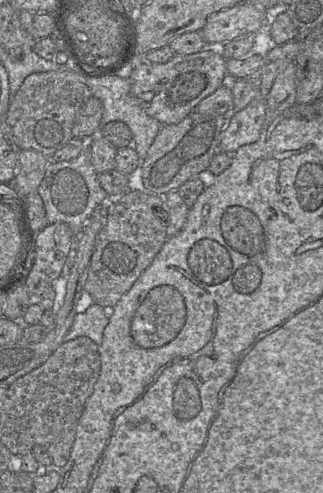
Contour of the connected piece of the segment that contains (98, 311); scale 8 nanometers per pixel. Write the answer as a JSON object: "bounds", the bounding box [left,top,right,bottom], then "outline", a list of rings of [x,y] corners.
{"bounds":[64,304,110,346],"outline":[[[92,304],[82,313],[76,313],[70,330],[64,337],[64,342],[77,337],[89,337],[98,346],[101,345],[104,329],[109,322],[110,314],[98,304]]]}

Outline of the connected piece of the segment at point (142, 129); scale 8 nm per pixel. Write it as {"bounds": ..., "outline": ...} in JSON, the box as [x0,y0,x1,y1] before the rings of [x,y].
{"bounds":[84,74,163,160],"outline":[[[127,74],[110,75],[97,78],[84,75],[84,78],[91,95],[98,98],[103,106],[100,128],[111,121],[122,121],[127,124],[133,136],[132,146],[136,150],[140,160],[144,160],[150,146],[163,125],[156,119],[147,115],[142,109],[138,99],[131,93],[131,85]]]}

